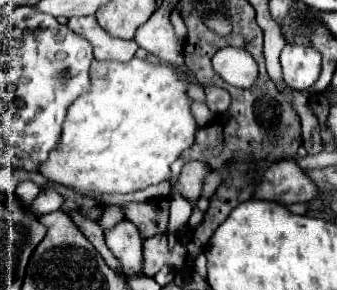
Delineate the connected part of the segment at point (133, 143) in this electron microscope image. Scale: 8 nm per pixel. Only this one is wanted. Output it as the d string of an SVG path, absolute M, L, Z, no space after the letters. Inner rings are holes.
M134 56L130 62L122 64L122 62L100 62L100 60L94 60L92 62L92 68L90 68L90 82L92 82L92 88L78 96L78 100L74 100L74 106L68 108L68 118L66 118L66 124L62 126L62 140L58 144L58 152L54 150L50 154L50 160L46 164L42 164L40 168L40 174L44 174L46 178L54 180L54 182L60 182L68 188L74 188L78 192L110 192L110 194L126 194L126 192L134 192L134 190L142 190L142 188L148 188L152 184L160 184L164 180L170 178L170 164L186 150L194 144L194 136L196 136L196 130L198 130L198 124L194 120L194 114L190 110L190 96L188 96L188 86L186 82L180 80L178 72L172 68L172 66L166 66L166 64L152 64L144 58L138 58Z

